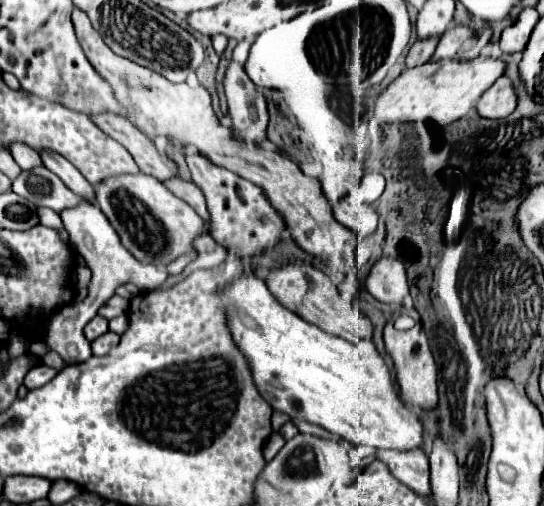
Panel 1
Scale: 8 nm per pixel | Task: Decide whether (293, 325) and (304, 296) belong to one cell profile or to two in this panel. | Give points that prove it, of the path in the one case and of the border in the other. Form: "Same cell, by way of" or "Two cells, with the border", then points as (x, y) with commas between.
Two cells, with the border (264, 276), (268, 290), (284, 308), (289, 308), (300, 318), (316, 325), (324, 330), (324, 332), (345, 338), (346, 340)

